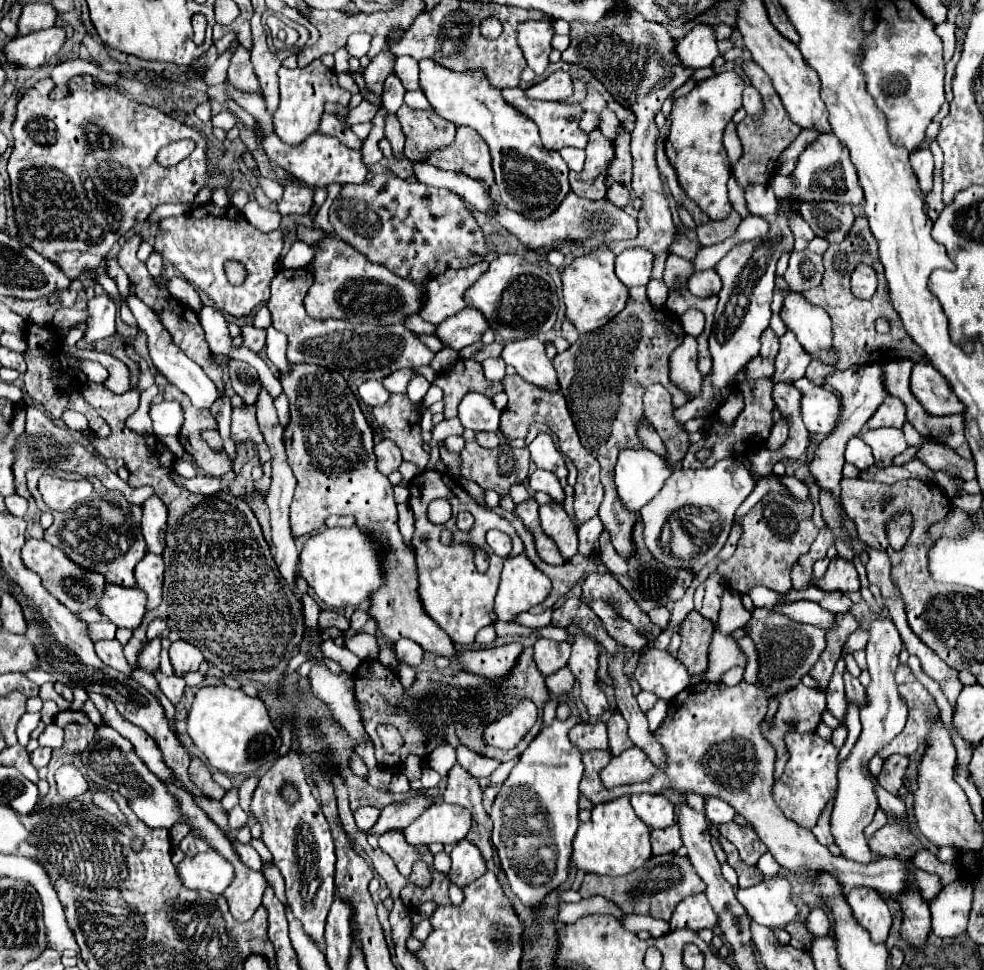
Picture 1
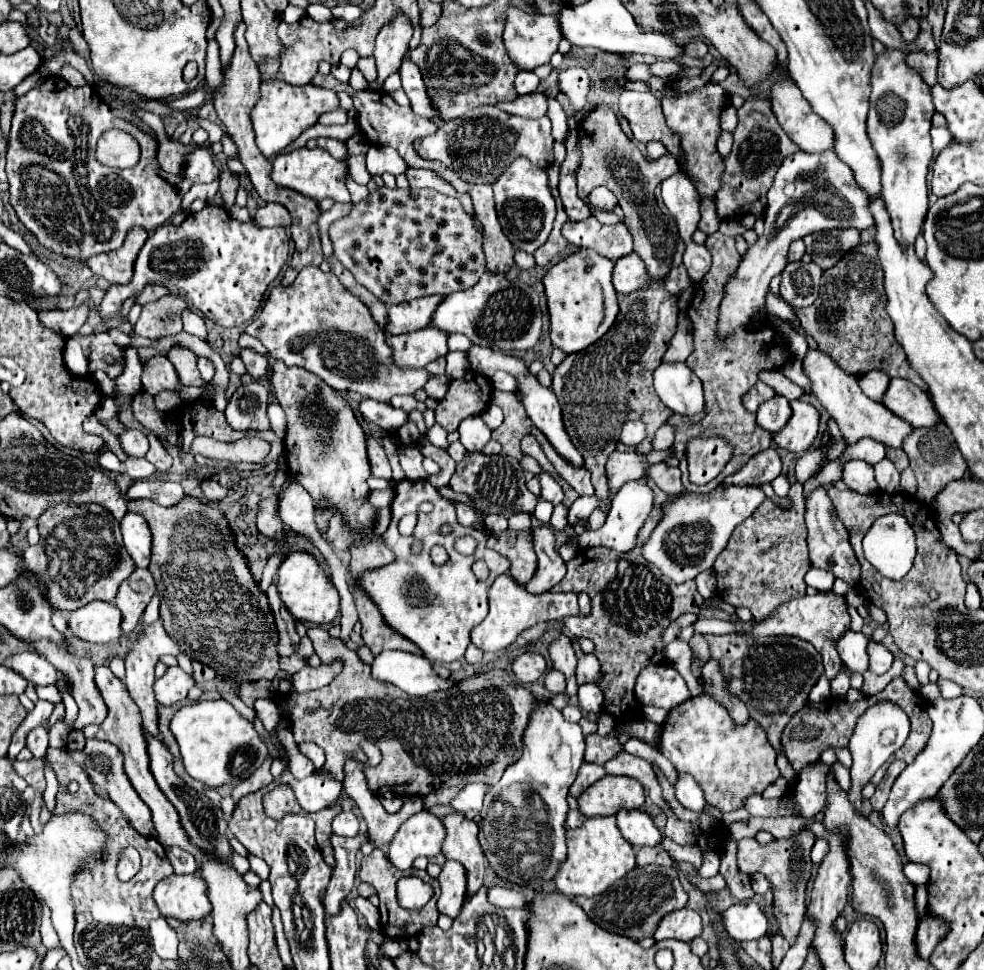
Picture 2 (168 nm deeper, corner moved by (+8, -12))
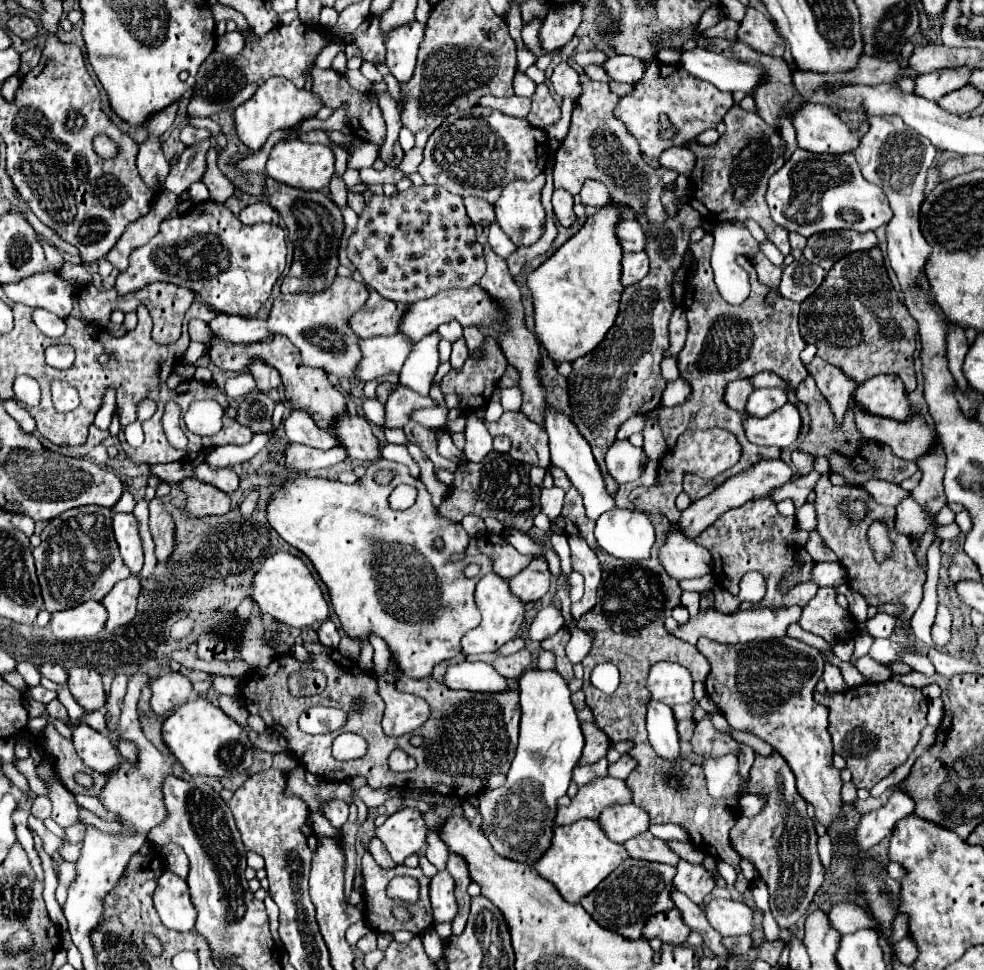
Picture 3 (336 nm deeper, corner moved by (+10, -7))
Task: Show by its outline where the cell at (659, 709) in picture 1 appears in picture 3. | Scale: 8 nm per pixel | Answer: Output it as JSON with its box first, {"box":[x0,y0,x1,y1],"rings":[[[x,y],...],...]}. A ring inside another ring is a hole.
{"box":[478,670,584,864],"rings":[[[530,670],[522,680],[518,682],[520,688],[520,706],[522,706],[522,720],[520,720],[520,742],[516,756],[512,760],[512,766],[506,774],[504,786],[496,790],[486,790],[478,796],[480,800],[480,816],[482,834],[490,840],[490,846],[496,854],[530,864],[534,864],[544,856],[544,852],[552,844],[554,836],[554,818],[556,818],[556,800],[566,794],[568,784],[572,780],[572,770],[578,764],[584,748],[584,736],[580,730],[580,722],[576,718],[576,710],[570,704],[570,690],[568,684],[558,676],[556,670],[544,672],[544,670]]]}

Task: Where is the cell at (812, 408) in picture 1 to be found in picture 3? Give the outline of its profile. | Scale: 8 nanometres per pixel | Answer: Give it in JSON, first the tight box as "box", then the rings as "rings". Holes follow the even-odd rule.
{"box":[744,402,802,448],"rings":[[[790,402],[766,418],[750,416],[744,422],[744,430],[750,442],[760,446],[778,446],[778,448],[792,446],[800,436],[800,428],[802,428],[800,412]]]}

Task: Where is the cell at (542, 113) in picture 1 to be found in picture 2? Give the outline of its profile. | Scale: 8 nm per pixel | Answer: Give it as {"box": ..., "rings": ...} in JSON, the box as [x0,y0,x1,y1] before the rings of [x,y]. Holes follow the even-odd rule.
{"box":[420,105,554,185],"rings":[[[482,105],[468,111],[464,117],[456,117],[450,123],[440,125],[434,135],[428,135],[420,143],[420,157],[434,159],[452,169],[466,183],[488,183],[494,185],[496,177],[512,165],[516,157],[528,157],[538,169],[548,169],[552,157],[554,139],[550,135],[548,117],[526,119],[500,111],[494,105]]]}

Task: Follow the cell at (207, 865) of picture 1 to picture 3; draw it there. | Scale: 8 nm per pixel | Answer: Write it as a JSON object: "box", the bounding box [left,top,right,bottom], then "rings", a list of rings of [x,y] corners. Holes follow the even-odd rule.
{"box":[154,870,198,932],"rings":[[[166,870],[158,878],[158,886],[154,890],[154,906],[166,928],[188,932],[196,924],[198,910],[190,898],[188,884],[174,872]]]}

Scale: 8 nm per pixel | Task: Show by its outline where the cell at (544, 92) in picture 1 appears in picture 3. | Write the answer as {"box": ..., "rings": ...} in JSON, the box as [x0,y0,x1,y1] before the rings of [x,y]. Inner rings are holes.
{"box":[478,96,530,118],"rings":[[[482,96],[482,100],[478,102],[480,106],[490,106],[496,108],[508,116],[516,116],[516,118],[526,118],[530,112],[530,98],[524,96],[508,96],[508,98],[498,98],[498,96]]]}

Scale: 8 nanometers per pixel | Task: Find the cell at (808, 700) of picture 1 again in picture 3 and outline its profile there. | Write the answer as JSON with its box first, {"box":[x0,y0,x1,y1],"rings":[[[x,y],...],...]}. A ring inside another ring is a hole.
{"box":[814,680,928,790],"rings":[[[896,680],[880,684],[866,682],[844,692],[814,692],[814,700],[830,710],[828,732],[832,736],[832,746],[834,752],[846,760],[856,788],[870,790],[880,778],[902,764],[928,726],[928,700],[922,696],[922,690]]]}

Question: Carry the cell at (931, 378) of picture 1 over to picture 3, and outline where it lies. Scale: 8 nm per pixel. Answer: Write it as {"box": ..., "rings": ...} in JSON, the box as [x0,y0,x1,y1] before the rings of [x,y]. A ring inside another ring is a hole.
{"box":[854,374,912,420],"rings":[[[894,374],[874,376],[858,386],[854,392],[858,404],[876,416],[894,420],[906,420],[912,412],[912,404],[902,380]]]}

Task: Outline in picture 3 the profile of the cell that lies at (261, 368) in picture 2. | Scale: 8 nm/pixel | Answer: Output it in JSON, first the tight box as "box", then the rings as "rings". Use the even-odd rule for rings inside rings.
{"box":[248,358,280,392],"rings":[[[254,358],[248,364],[248,370],[254,376],[254,380],[258,384],[258,390],[268,392],[268,390],[280,386],[280,374],[278,374],[278,370],[272,368],[270,364],[266,364],[262,358]]]}

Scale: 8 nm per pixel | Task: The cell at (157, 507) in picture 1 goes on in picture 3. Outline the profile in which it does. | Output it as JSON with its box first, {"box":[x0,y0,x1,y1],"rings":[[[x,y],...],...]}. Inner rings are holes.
{"box":[112,512,144,574],"rings":[[[118,512],[112,518],[112,528],[114,528],[114,536],[116,542],[120,546],[120,554],[124,564],[138,574],[142,570],[144,564],[144,546],[142,546],[142,538],[140,538],[140,530],[138,530],[138,520],[136,516]]]}

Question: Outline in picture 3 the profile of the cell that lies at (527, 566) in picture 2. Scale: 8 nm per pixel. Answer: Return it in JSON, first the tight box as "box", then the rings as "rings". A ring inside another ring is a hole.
{"box":[466,534,532,580],"rings":[[[490,534],[476,536],[470,540],[470,546],[466,548],[466,554],[486,554],[494,560],[494,572],[506,580],[514,578],[518,572],[522,572],[530,562],[532,556],[520,554],[502,534]]]}

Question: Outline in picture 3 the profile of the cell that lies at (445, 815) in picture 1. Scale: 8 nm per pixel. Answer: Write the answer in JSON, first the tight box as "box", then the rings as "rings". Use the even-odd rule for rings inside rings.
{"box":[376,808,426,864],"rings":[[[402,808],[388,816],[388,820],[376,828],[376,836],[384,842],[396,864],[402,864],[408,856],[416,854],[426,844],[426,822],[418,808]]]}

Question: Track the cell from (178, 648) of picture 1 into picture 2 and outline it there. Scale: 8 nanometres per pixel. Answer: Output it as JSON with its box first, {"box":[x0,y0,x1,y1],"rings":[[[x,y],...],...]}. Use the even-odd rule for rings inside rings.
{"box":[154,667,194,705],"rings":[[[168,667],[166,675],[154,683],[156,701],[160,705],[174,705],[186,699],[188,691],[194,687],[194,679],[180,667]]]}

